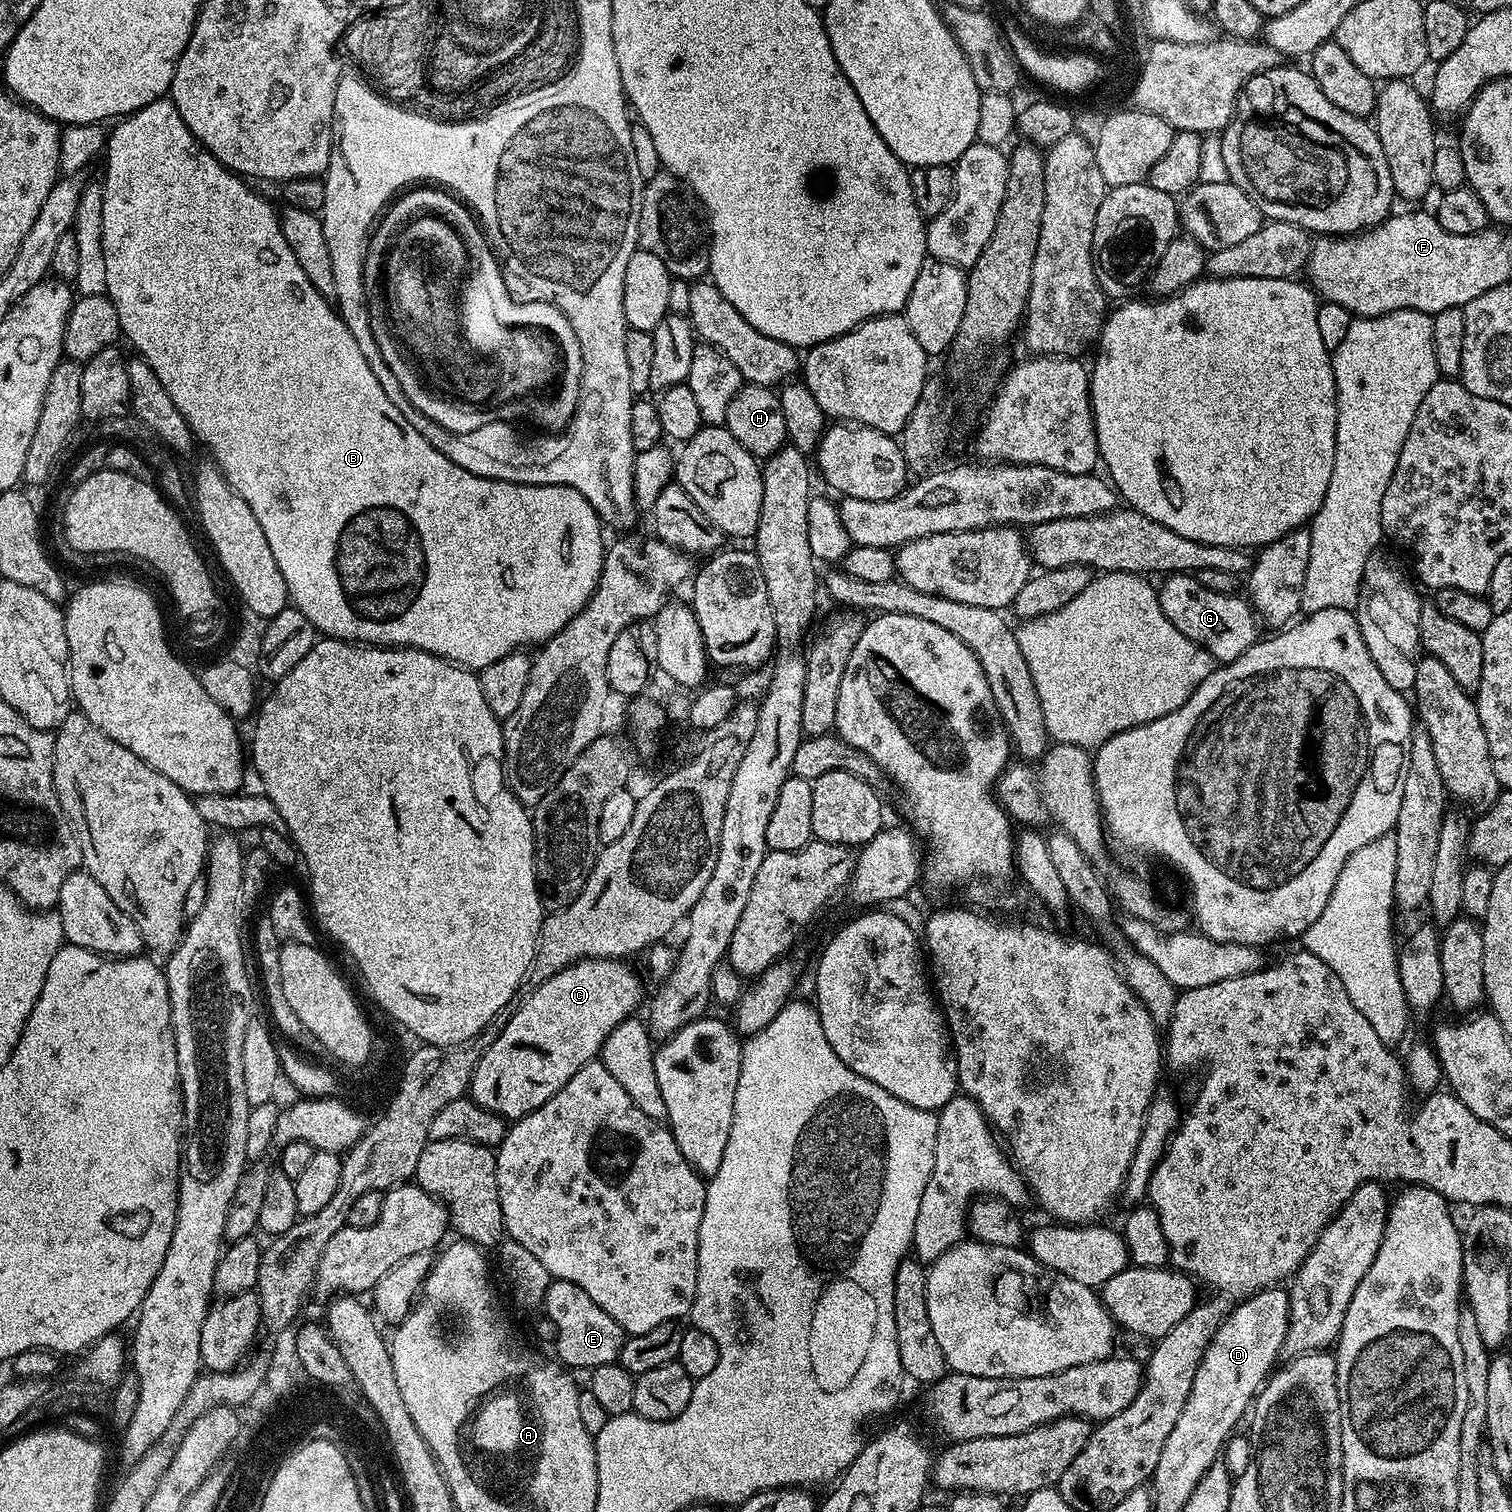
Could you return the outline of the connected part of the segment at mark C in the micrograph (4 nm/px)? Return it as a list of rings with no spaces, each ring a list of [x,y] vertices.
[[[620,958],[582,959],[577,964],[558,970],[558,974],[546,978],[546,982],[535,985],[531,989],[533,992],[524,1001],[519,1001],[520,1009],[509,1015],[495,1042],[480,1056],[472,1075],[470,1099],[478,1106],[503,1116],[505,1121],[515,1122],[538,1110],[550,1097],[558,1094],[558,1090],[562,1090],[562,1086],[566,1086],[566,1082],[570,1082],[582,1066],[601,1055],[610,1032],[636,1012],[634,1010],[640,1004],[644,988],[635,970],[628,964],[631,963]]]

